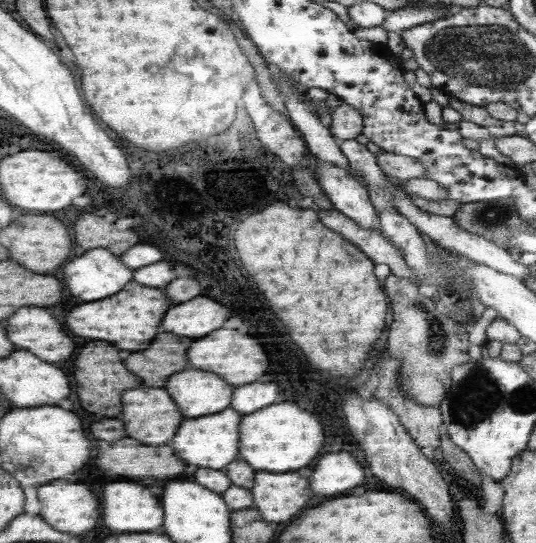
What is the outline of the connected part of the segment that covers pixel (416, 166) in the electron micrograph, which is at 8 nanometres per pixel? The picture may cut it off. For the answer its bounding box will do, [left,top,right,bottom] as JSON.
[376,152,426,184]

